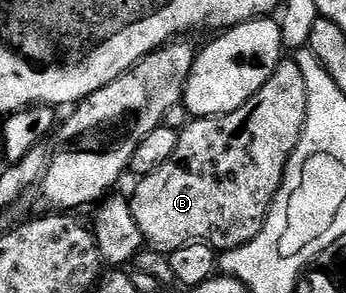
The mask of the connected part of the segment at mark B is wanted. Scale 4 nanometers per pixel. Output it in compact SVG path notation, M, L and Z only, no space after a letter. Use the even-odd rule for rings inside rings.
M284 60L264 88L236 112L194 118L191 126L178 134L174 155L163 166L149 171L145 175L147 178L135 188L134 198L129 199L143 243L169 256L193 242L206 242L213 250L225 252L256 240L260 228L264 228L274 197L282 187L286 166L302 141L309 95L304 72L300 72L297 61Z

